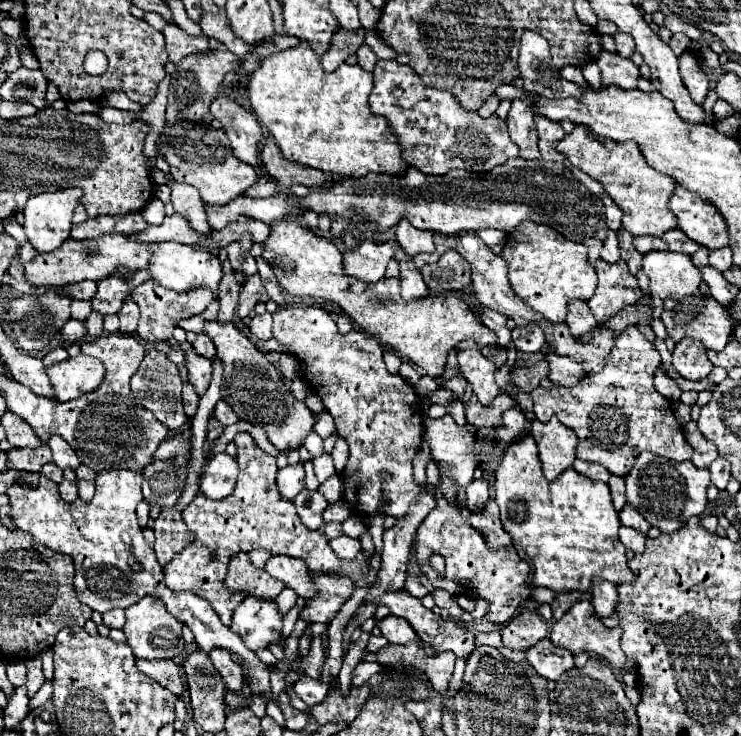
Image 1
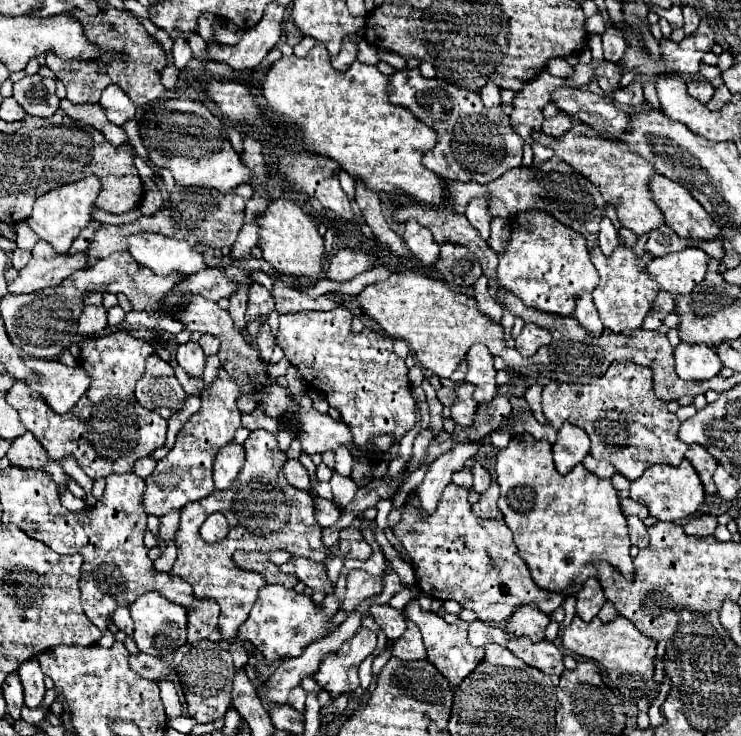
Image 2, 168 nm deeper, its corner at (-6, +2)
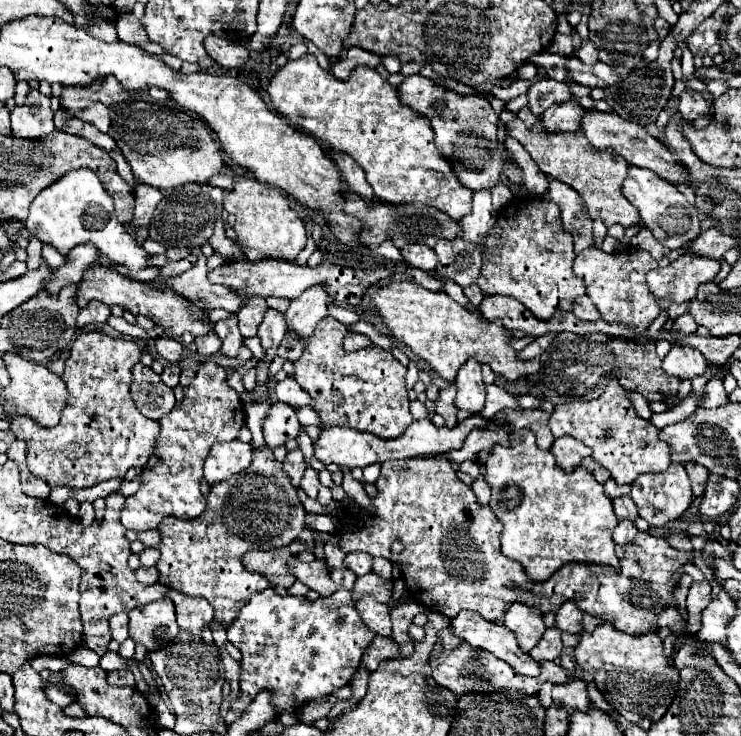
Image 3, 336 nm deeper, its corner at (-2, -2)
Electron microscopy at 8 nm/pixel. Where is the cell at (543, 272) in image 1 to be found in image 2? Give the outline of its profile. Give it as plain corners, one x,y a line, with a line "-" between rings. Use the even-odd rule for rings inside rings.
540,210
518,212
508,224
512,234
498,254
498,284
520,298
528,308
570,316
574,312
576,296
580,292
592,292
598,286
598,274
590,264
584,236
566,228
552,214

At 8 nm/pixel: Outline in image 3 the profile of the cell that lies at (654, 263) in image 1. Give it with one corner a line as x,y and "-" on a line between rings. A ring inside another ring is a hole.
682,254
666,268
656,268
646,274
646,284
656,298
670,302
688,302
696,296
700,284
712,280
720,272
720,262

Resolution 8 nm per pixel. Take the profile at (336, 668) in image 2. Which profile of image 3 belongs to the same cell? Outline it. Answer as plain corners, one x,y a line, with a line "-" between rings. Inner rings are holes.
342,568
330,571
330,577
336,584
336,592
316,602
304,596
280,596
274,588
250,596
240,616
226,630
228,642
242,650
240,694
248,694
252,700
260,690
270,690
272,704
282,712
328,696
352,680
374,632
362,624
350,600
350,590
358,576

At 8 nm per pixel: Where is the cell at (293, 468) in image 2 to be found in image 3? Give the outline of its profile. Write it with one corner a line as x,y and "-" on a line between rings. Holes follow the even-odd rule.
294,450
294,452
288,452
286,460
284,460
284,472
290,476
290,482
292,486
300,486
300,480
302,480
302,474
306,470
306,464
304,464
304,456
300,450

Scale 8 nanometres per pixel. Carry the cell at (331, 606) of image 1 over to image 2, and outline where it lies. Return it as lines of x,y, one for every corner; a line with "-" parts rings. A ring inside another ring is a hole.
352,570
348,574
348,588
342,610
352,612
362,600
382,592
382,576
370,576
364,570

